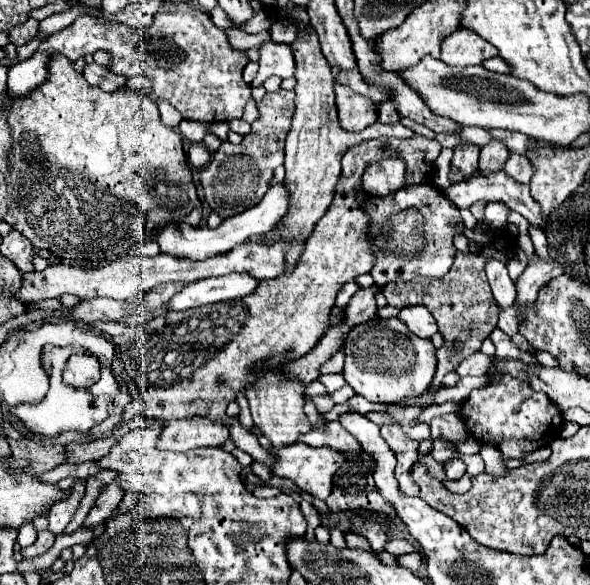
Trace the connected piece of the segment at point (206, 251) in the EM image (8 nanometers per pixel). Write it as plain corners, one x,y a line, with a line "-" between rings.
278,183
272,185
268,189
268,193
262,197
262,201
234,217
224,219
216,229
210,227
192,227
188,223
174,223
174,225
166,225
158,235
156,235
156,243
160,245
162,253
168,255
178,255
178,257
188,257
188,259
208,259
220,253
230,251
232,247
248,241
252,235
262,235
268,233
276,227
278,219
286,213
286,189

